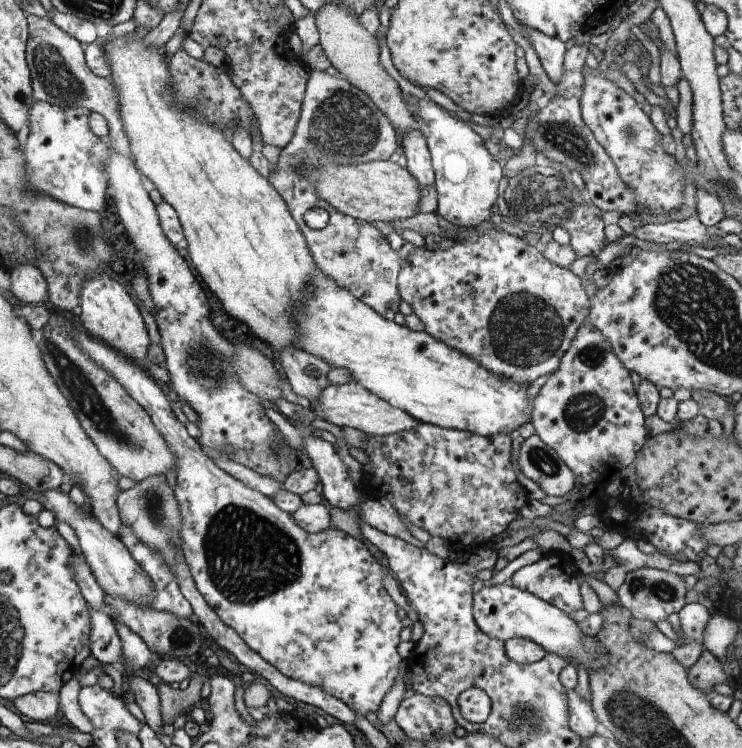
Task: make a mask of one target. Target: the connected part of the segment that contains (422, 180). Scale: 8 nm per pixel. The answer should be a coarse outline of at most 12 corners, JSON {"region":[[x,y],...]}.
{"region":[[424,133],[404,135],[406,168],[421,188],[435,182]]}

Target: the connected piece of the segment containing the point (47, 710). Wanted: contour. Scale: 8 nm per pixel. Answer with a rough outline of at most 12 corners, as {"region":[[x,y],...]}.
{"region":[[38,691],[13,700],[35,722],[58,714],[59,695]]}

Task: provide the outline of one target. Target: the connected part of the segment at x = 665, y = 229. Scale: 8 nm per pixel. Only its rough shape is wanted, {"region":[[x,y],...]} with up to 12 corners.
{"region":[[696,214],[681,221],[646,223],[642,242],[706,246],[711,235]]}

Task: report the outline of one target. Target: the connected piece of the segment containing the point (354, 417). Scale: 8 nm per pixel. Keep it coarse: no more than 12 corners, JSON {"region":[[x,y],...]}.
{"region":[[360,383],[330,385],[316,416],[366,435],[419,426]]}

